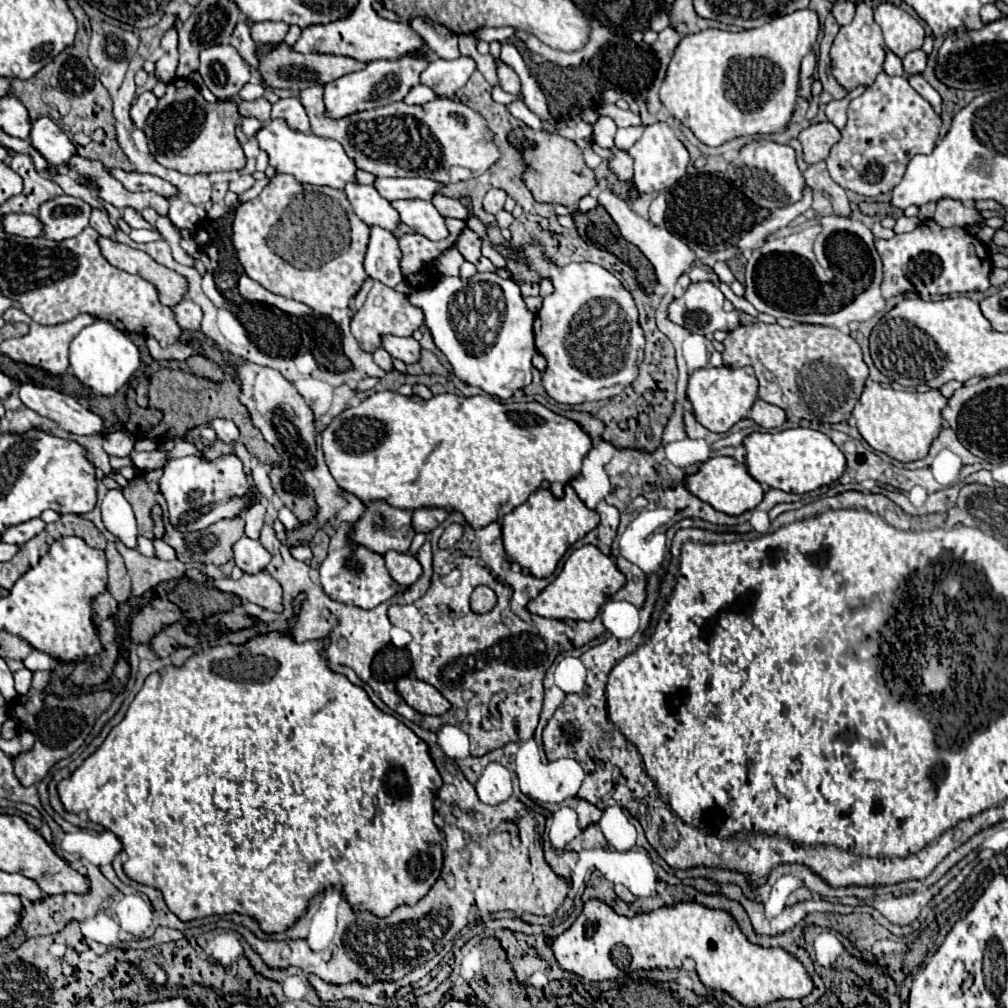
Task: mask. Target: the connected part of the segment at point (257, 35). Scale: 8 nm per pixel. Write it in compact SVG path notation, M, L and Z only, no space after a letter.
M268 21L268 23L254 23L250 25L250 33L252 33L252 39L258 43L258 45L274 45L274 43L282 43L286 33L288 33L288 25L278 21Z

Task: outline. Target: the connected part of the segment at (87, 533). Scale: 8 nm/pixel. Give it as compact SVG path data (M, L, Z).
M78 515L60 517L56 523L46 525L46 531L42 535L48 537L48 545L52 545L52 541L56 541L56 539L60 539L64 535L80 535L90 547L96 547L96 549L106 547L104 535L88 519L78 517Z

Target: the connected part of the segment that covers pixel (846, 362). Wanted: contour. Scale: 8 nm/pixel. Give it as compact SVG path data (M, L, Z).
M740 325L738 329L730 331L724 343L724 365L728 367L746 367L750 365L758 379L758 397L778 405L786 411L786 415L794 415L798 419L820 421L820 423L838 423L848 421L852 415L852 407L860 397L864 381L868 377L868 367L862 361L860 345L846 333L830 325L796 325L784 329L780 325Z

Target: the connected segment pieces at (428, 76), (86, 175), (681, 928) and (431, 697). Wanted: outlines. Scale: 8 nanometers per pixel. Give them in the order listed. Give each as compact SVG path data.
M460 55L454 61L434 57L430 65L422 71L420 81L432 87L440 97L454 97L456 91L466 85L470 75L476 71L476 61L472 57Z
M74 153L68 161L68 169L74 171L78 177L86 179L102 201L112 203L118 209L132 207L136 211L142 211L146 207L154 207L160 215L168 215L166 199L160 199L160 195L152 195L152 193L128 191L118 179L110 175L110 171L100 161L92 161L92 159L86 159Z
M590 899L584 903L582 913L576 917L570 929L566 929L560 937L554 939L554 955L562 969L574 971L576 975L588 981L614 979L620 971L626 969L626 957L630 961L630 969L666 969L666 967L682 967L686 957L692 957L696 963L696 971L700 981L710 989L728 991L734 999L738 999L746 1007L760 1007L774 999L800 999L812 993L814 981L810 979L806 967L786 949L782 947L760 947L746 939L736 919L724 909L710 909L694 901L684 901L668 907L654 909L650 913L638 913L634 917L618 915L610 905L600 899Z
M410 675L398 677L396 691L404 697L404 701L410 707L414 707L416 711L420 711L424 715L442 715L444 711L450 709L448 699L438 689L434 689L432 685L420 681L416 677L410 677Z

